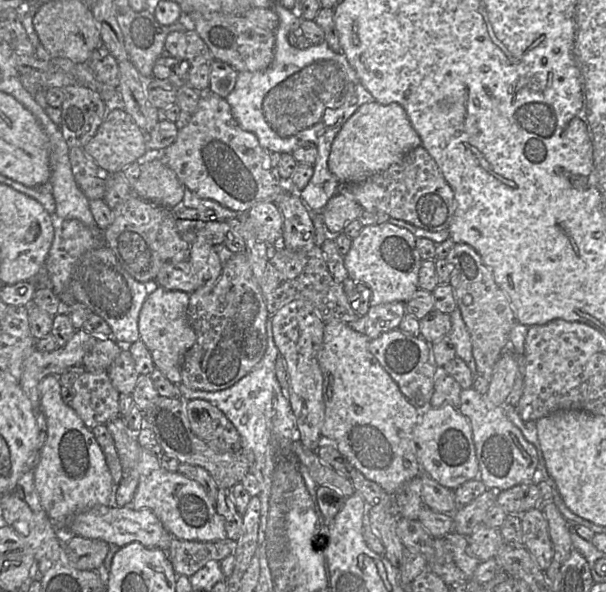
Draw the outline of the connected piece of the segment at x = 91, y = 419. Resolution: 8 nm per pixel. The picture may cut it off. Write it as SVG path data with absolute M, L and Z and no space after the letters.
M107 371L82 372L72 388L74 397L68 405L89 429L120 416L120 393L113 387Z

